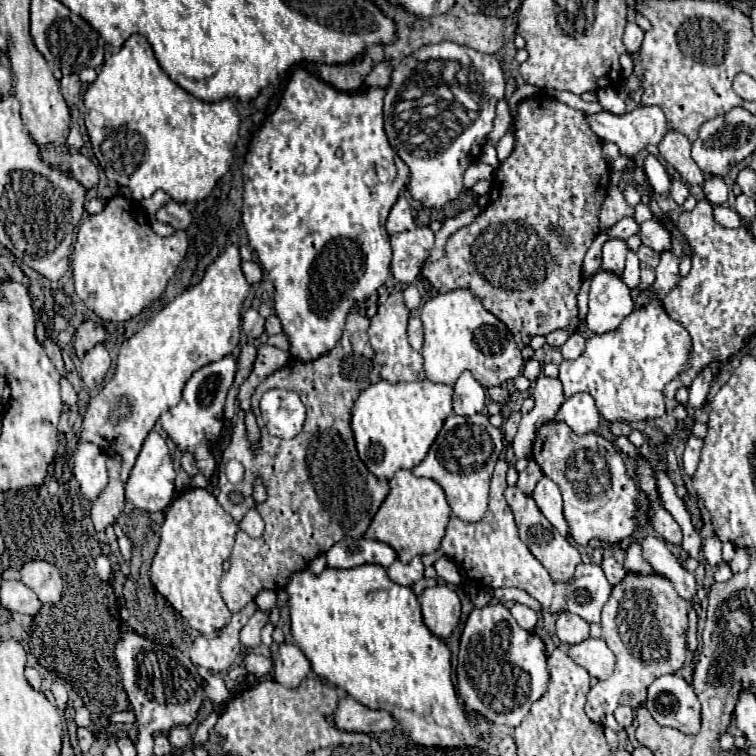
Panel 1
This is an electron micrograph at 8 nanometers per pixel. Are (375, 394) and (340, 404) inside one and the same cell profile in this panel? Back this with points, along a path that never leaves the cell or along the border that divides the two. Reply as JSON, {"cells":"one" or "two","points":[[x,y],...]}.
{"cells":"two","points":[[380,379],[376,384],[371,384],[359,394],[351,412],[351,428],[358,455],[363,464],[375,476],[378,476]]}

